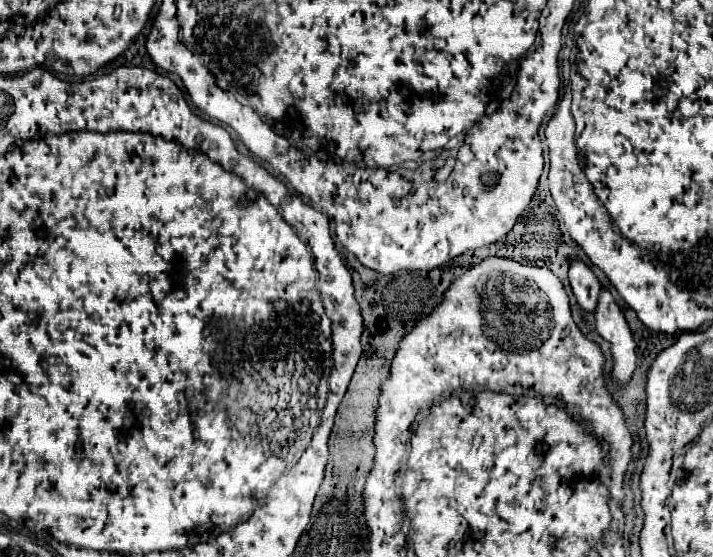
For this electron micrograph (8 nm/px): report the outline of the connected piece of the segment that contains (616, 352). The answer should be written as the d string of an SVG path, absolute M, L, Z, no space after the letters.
M602 290L600 304L596 308L596 332L610 344L610 352L614 358L612 364L612 378L622 388L628 384L634 364L636 364L636 344L632 340L630 328L622 316L622 310L614 302L612 294L608 290Z

